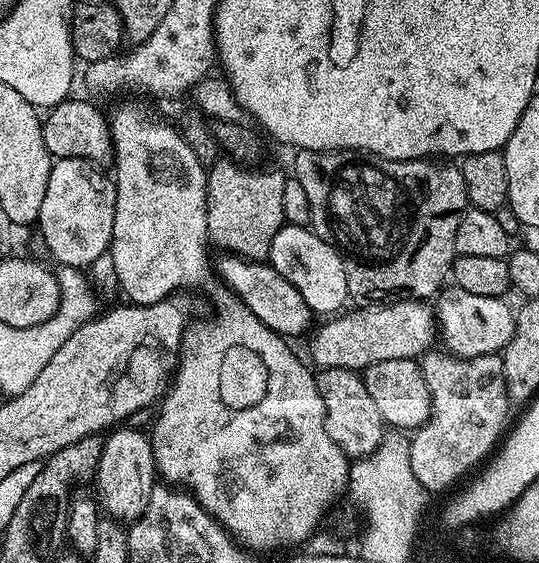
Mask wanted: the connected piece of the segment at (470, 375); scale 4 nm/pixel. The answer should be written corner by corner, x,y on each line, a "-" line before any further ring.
429,350
418,360
420,373
424,376
432,399
432,412
428,416
428,421
415,429
410,436
410,460
414,478
418,478
418,482
429,494
444,492
452,487
455,489
457,487
455,484
471,468
479,469
493,455
494,449
505,435
504,423
508,420
508,407
510,407
504,377
504,361
499,355
464,358
436,351

